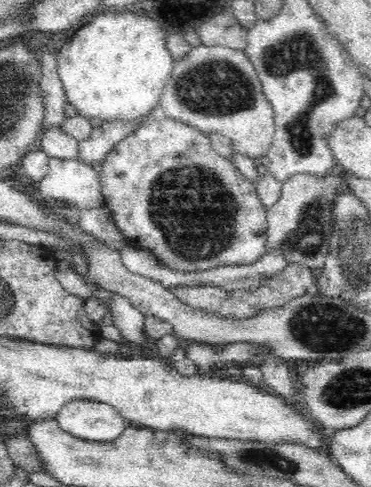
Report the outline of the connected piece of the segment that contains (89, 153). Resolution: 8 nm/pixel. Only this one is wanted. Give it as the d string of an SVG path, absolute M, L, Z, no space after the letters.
M107 121L103 129L94 128L92 138L79 141L77 159L90 167L101 165L102 160L122 140L128 136L140 121Z

